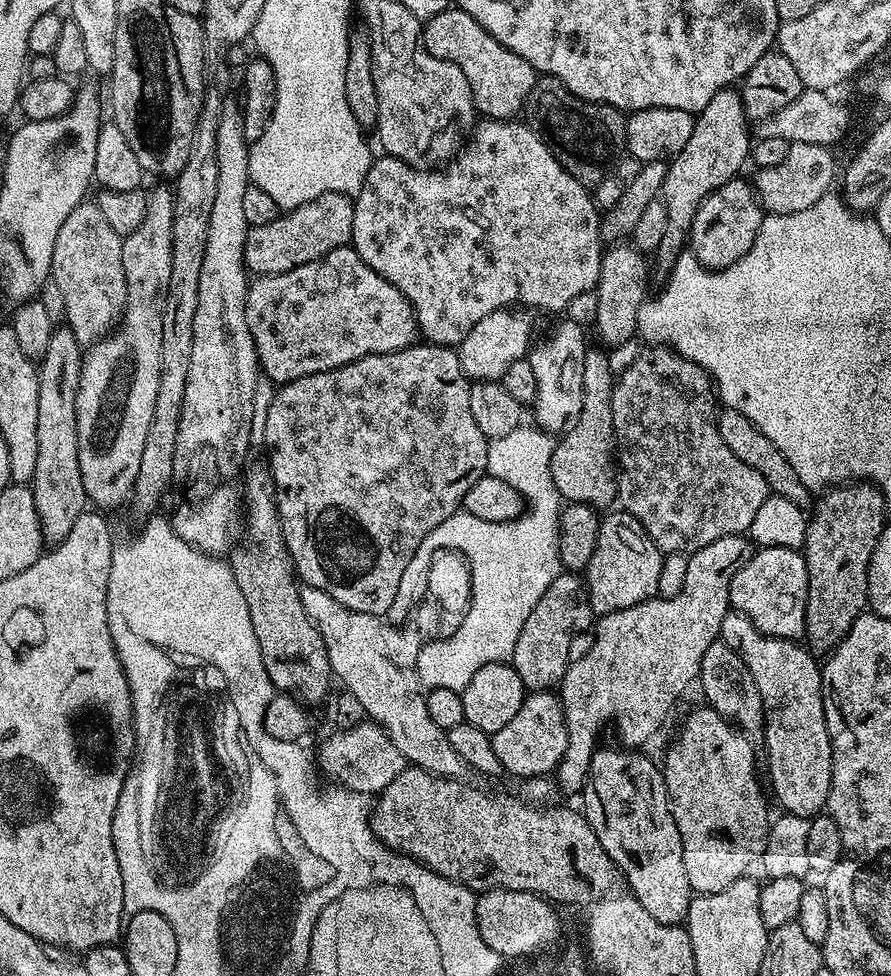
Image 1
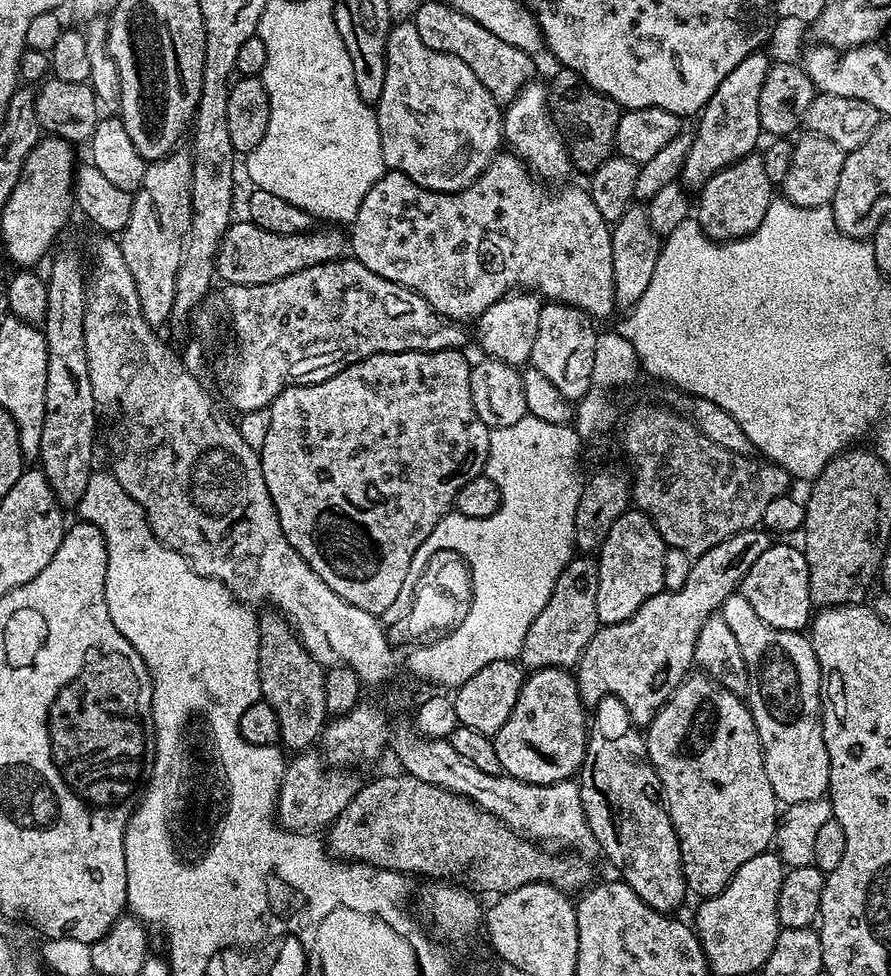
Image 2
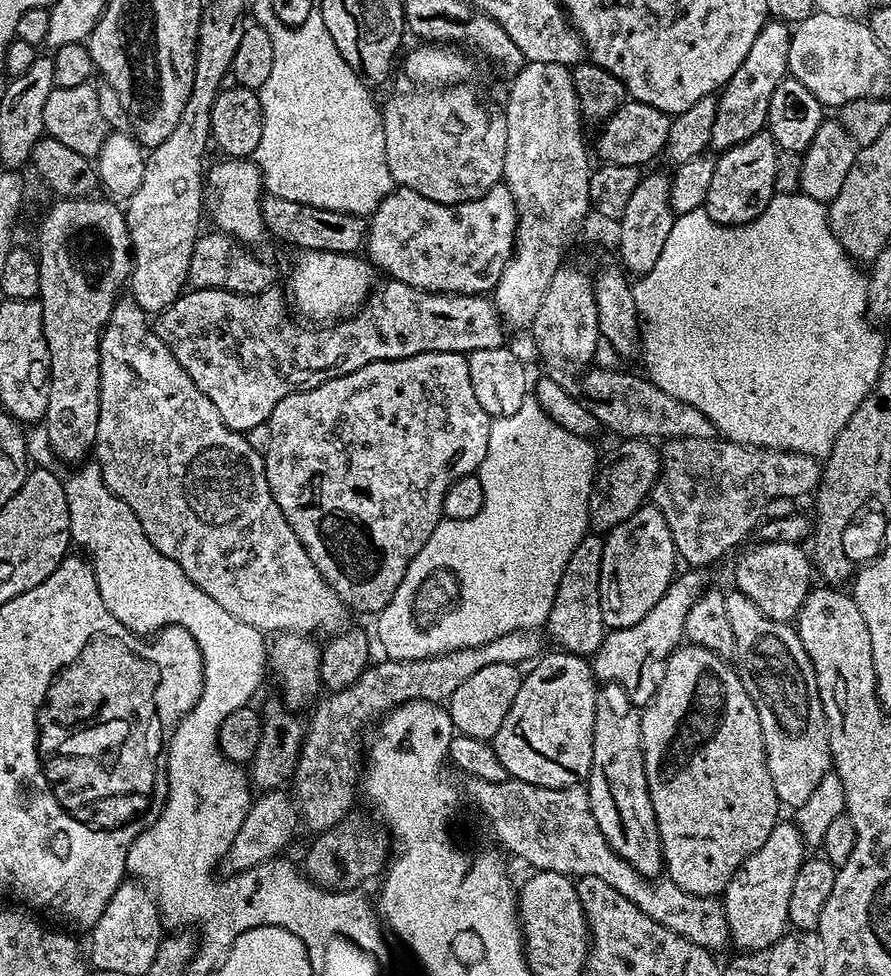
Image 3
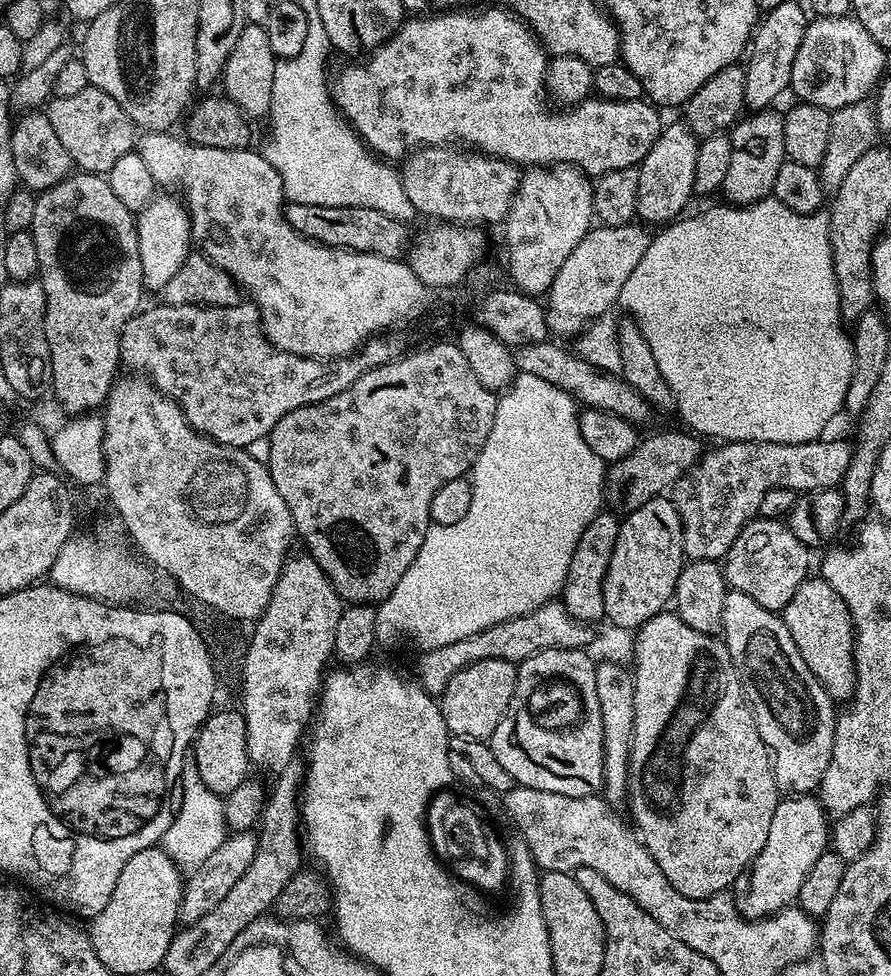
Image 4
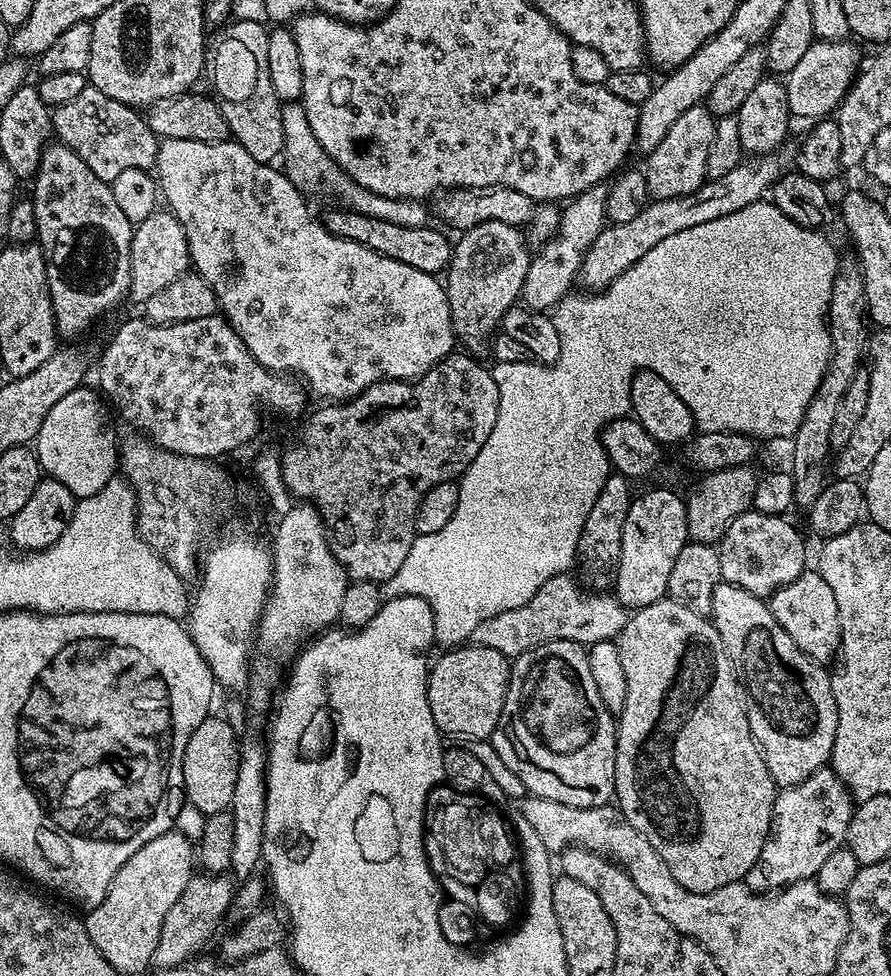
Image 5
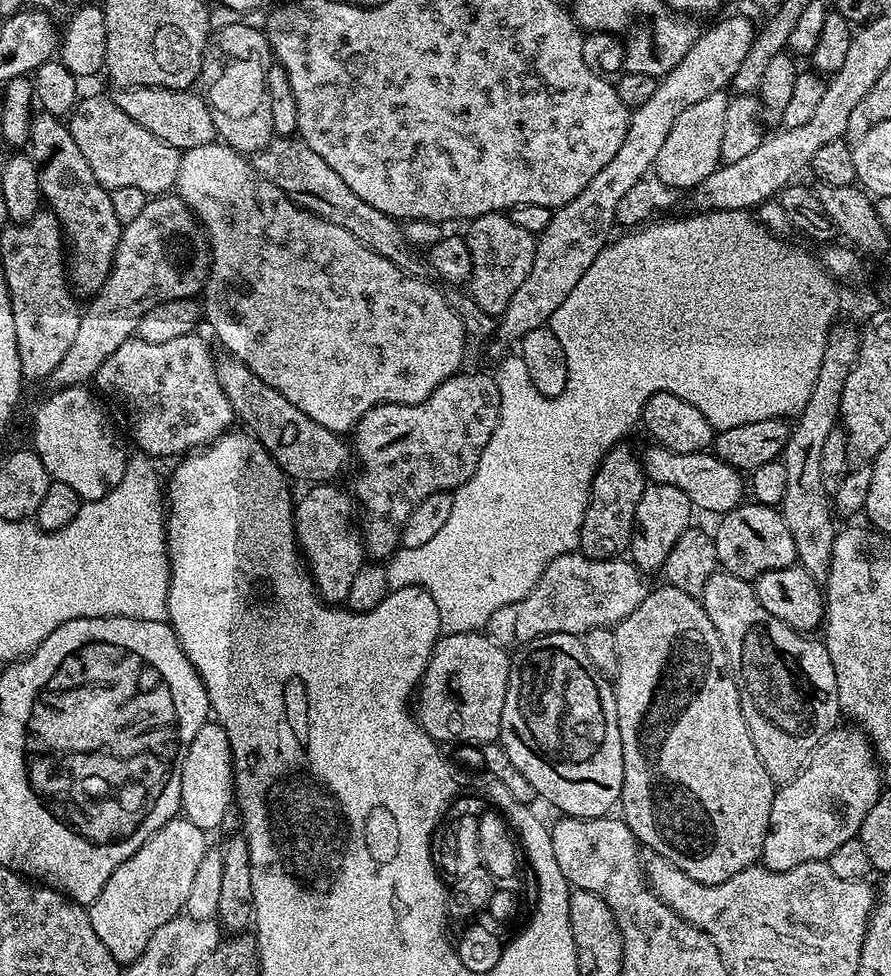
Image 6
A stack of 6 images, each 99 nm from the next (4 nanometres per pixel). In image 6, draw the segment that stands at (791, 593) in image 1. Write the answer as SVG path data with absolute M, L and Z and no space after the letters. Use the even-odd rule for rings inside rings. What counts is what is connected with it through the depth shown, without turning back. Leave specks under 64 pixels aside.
M741 502L734 510L719 517L720 525L714 528L716 562L723 571L749 582L766 574L766 570L782 570L797 563L794 538L786 527L783 512L770 504Z

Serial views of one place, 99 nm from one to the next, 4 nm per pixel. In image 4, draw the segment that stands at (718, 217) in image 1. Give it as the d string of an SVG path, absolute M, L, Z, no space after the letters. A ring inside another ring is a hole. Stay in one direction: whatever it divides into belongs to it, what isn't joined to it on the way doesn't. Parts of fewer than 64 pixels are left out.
M756 110L748 115L737 120L730 129L732 153L722 196L732 206L757 204L759 200L769 199L772 196L774 178L778 178L778 170L786 159L783 115L779 111L776 113L776 110Z

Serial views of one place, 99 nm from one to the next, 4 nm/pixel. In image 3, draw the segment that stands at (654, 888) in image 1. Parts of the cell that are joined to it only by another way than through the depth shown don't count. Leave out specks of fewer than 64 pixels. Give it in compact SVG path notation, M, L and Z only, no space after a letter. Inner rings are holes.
M601 683L596 689L592 765L586 781L590 810L606 842L638 874L656 878L664 872L662 842L650 802L644 773L644 746L640 742L641 709L617 684Z

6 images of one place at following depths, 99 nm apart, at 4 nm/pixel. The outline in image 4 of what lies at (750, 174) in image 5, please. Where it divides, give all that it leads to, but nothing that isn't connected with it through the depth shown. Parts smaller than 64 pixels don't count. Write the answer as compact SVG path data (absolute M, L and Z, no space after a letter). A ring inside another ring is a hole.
M640 222L613 228L589 228L586 238L582 238L582 242L574 246L570 258L562 262L562 270L558 270L546 293L544 318L548 323L549 333L556 338L579 337L589 325L599 321L596 319L611 304L615 305L619 301L622 286L626 286L626 278L630 278L630 273L634 271L634 266L638 266L642 254L646 254L651 241L649 229Z

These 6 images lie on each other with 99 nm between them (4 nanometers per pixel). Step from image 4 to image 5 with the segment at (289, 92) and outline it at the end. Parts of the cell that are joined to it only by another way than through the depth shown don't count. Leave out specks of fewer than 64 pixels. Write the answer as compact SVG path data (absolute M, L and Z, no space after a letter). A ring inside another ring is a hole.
M285 103L282 122L284 123L283 167L294 186L305 193L325 192L336 200L341 200L345 209L366 214L370 218L382 218L382 222L398 222L398 226L425 226L429 223L425 205L418 200L395 200L374 194L362 186L355 184L333 160L326 150L314 138L314 130L310 130L310 122L306 120L303 103Z

